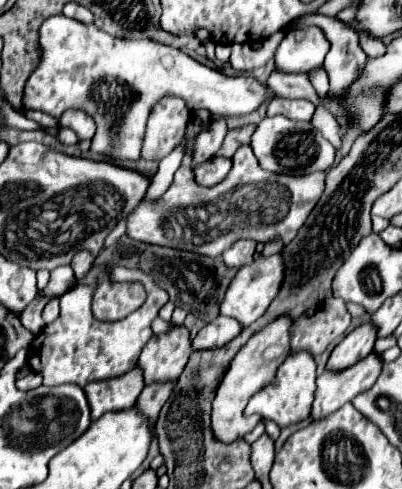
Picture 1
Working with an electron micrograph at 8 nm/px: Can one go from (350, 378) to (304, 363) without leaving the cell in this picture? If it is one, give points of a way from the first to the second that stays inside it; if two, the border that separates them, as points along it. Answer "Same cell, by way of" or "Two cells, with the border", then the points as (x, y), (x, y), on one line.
Two cells, with the border (311, 414), (311, 409), (314, 403), (315, 393), (317, 390), (317, 377)

